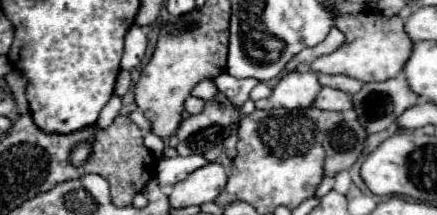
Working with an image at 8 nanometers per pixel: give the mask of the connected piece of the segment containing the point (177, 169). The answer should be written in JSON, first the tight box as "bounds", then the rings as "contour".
{"bounds":[156,155,206,185],"contour":[[[188,155],[188,157],[164,157],[156,165],[156,179],[160,185],[176,185],[178,181],[186,179],[192,171],[204,167],[206,161],[202,155]]]}

